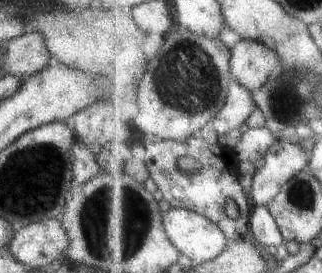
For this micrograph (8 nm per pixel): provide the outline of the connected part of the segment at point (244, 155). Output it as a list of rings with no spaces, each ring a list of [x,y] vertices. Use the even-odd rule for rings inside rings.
[[[245,128],[235,150],[242,161],[259,161],[266,158],[268,151],[276,143],[276,135],[268,128]]]

